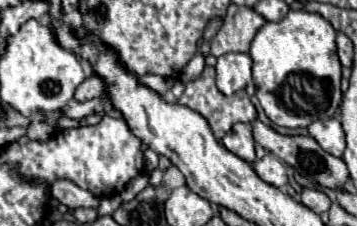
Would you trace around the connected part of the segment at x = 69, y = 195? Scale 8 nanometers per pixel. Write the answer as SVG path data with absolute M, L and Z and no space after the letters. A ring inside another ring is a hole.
M67 180L53 182L51 194L61 204L65 204L69 210L75 210L75 208L97 208L99 206L99 198L97 196L93 196L89 190L81 190L79 186L75 186L73 182L67 182Z

